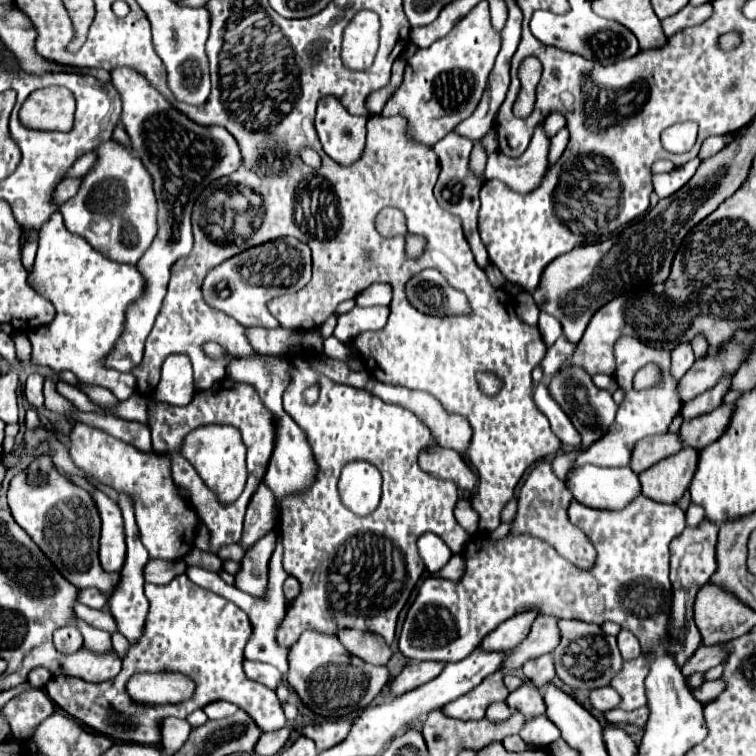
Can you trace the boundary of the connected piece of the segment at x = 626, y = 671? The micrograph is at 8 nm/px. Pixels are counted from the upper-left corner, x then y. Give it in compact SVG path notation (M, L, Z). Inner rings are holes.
M637 657L633 661L625 661L621 673L611 681L611 687L621 695L621 709L625 711L633 711L641 705L645 705L647 697L645 697L645 675L647 675L649 667L645 657Z

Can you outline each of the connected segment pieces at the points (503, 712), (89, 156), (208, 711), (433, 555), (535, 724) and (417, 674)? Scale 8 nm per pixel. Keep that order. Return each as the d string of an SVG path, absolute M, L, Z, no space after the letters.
M493 703L487 709L487 715L485 717L489 717L491 721L505 721L509 715L511 715L511 709L505 703Z
M85 153L85 157L79 157L79 159L73 163L73 169L69 169L69 173L65 175L65 179L73 179L73 177L83 177L83 175L87 175L87 171L95 165L95 159L97 159L95 153Z
M217 701L217 703L209 703L203 711L209 719L221 719L221 717L231 717L231 713L237 713L237 705Z
M425 533L417 541L417 547L419 547L419 555L425 561L429 573L437 573L453 555L451 549L445 545L445 541L433 533Z
M545 715L529 719L529 723L521 729L519 735L527 745L535 745L535 747L549 747L555 739L561 737L559 729Z
M409 661L409 665L401 671L399 677L393 679L391 683L391 695L399 697L431 679L435 679L445 665L441 665L441 661Z

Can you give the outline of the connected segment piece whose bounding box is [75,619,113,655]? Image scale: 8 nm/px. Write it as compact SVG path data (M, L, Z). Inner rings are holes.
M75 619L75 627L81 629L83 633L83 639L85 639L85 649L93 651L93 653L99 653L99 655L105 655L105 653L111 653L111 633L107 631L101 631L101 629L95 629L91 625L87 625L85 621L81 619Z

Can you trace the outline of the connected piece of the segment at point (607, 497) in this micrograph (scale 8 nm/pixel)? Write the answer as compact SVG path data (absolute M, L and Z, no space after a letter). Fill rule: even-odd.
M583 465L581 469L573 469L567 473L567 489L573 497L593 509L611 509L619 511L629 501L633 501L641 493L639 477L629 467L597 467L597 465Z

